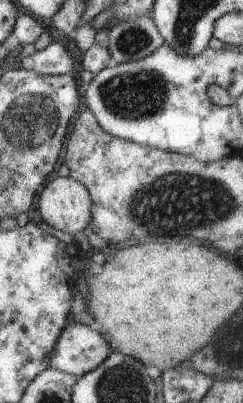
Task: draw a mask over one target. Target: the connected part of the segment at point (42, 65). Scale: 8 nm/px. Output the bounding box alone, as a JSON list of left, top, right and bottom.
[19,42,74,76]

